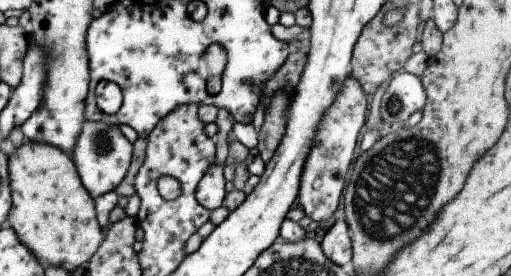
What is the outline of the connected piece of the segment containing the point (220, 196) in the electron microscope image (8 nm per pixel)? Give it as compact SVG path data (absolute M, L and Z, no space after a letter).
M213 162L213 165L209 166L209 169L205 171L195 187L193 197L201 207L209 212L222 206L226 194L223 190L225 181L223 180L222 171L223 166Z

